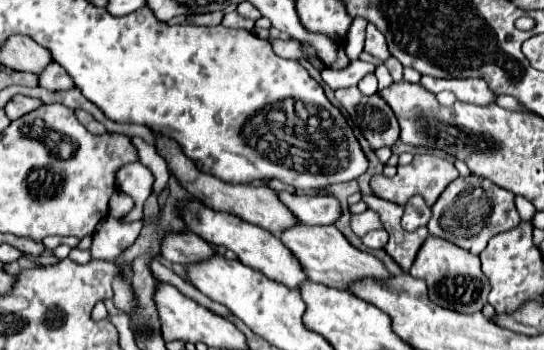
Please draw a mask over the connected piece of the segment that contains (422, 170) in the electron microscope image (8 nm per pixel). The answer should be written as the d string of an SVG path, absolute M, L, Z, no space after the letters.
M415 155L415 159L409 165L399 165L397 167L397 175L395 177L385 177L385 175L373 175L371 179L371 189L377 197L393 201L397 205L405 205L415 193L421 195L425 199L425 203L433 205L437 201L437 197L443 193L443 189L459 177L459 171L455 169L455 165L443 157L437 155Z

